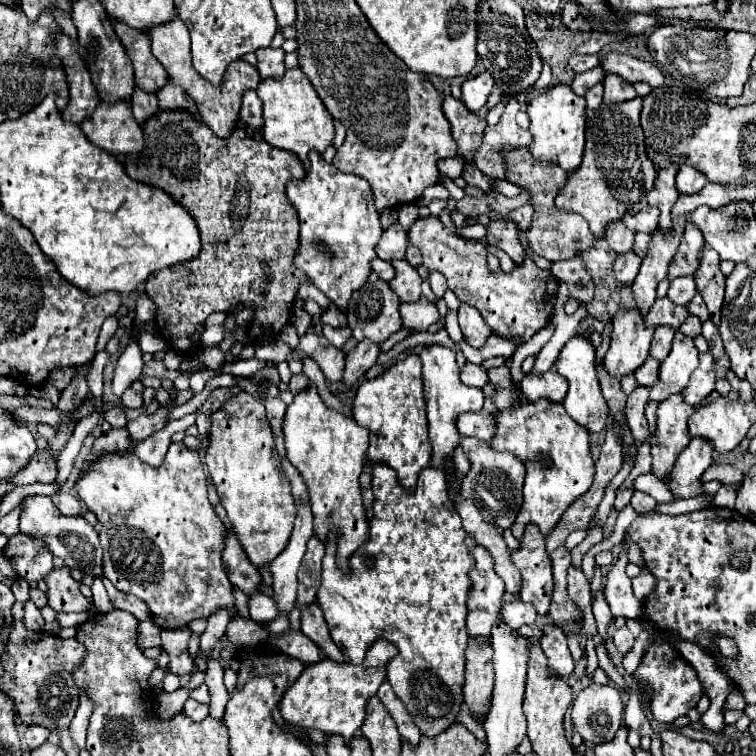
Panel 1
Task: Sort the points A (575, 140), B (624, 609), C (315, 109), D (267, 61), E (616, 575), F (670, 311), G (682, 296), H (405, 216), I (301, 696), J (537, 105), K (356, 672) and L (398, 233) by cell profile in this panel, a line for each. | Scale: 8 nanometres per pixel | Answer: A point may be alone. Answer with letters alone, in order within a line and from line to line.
A J
B E
C
D
F
G
H
I K
L

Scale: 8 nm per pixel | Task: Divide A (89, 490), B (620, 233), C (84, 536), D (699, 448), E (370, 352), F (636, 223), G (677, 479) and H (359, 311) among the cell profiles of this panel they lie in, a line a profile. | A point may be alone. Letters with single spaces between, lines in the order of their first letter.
A
B
C
D G
E
F
H

